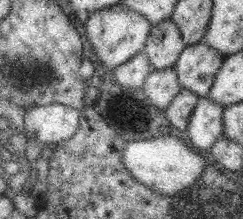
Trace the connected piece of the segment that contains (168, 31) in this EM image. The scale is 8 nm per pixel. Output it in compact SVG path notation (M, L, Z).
M166 18L161 23L152 25L148 40L144 46L146 54L156 70L175 66L180 53L186 48L178 25Z

